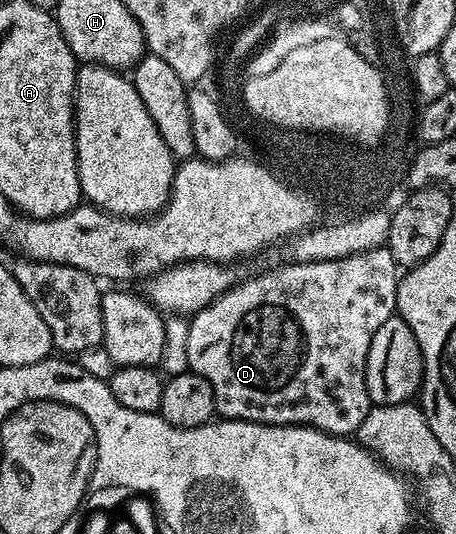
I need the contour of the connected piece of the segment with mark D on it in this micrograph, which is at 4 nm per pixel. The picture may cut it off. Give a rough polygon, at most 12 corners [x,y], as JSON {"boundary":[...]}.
{"boundary":[[387,246],[284,262],[191,317],[217,413],[351,437]]}

